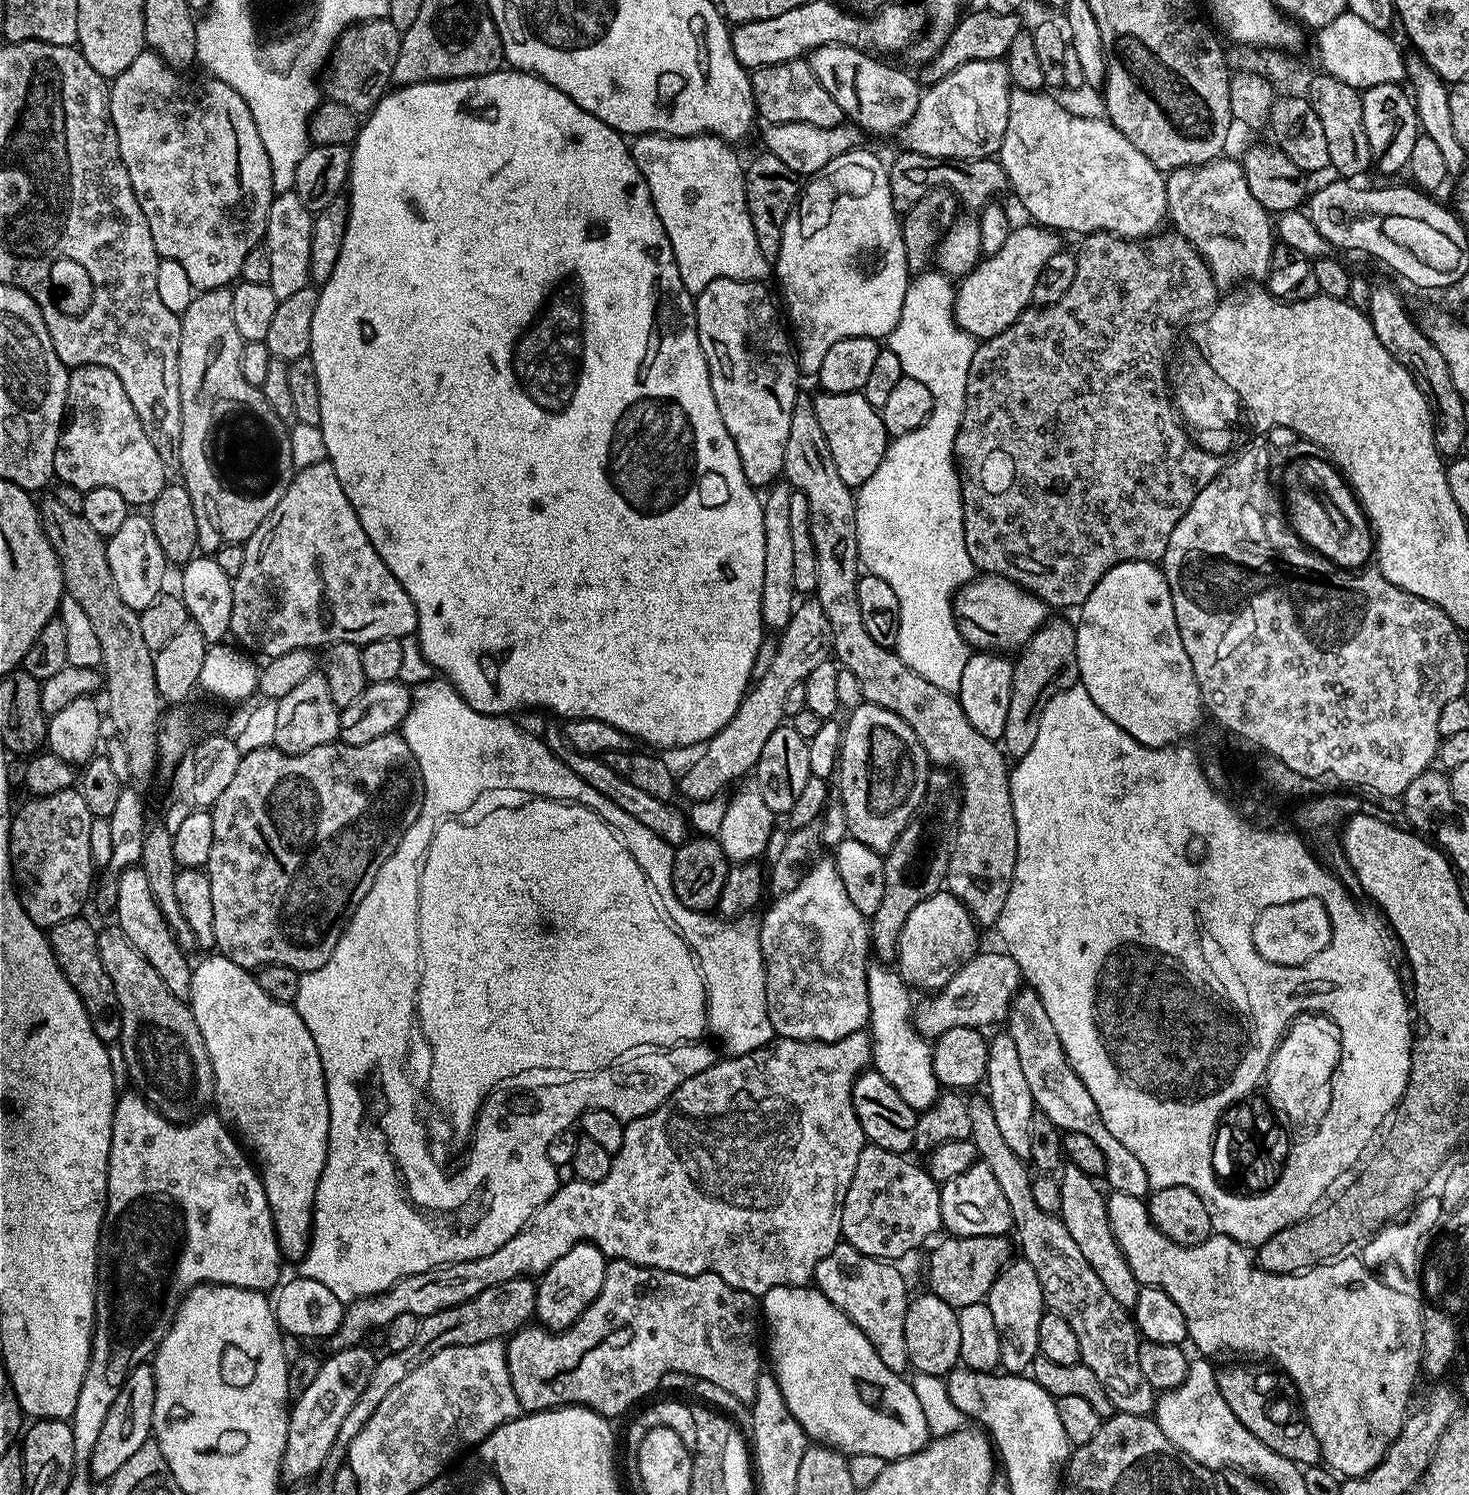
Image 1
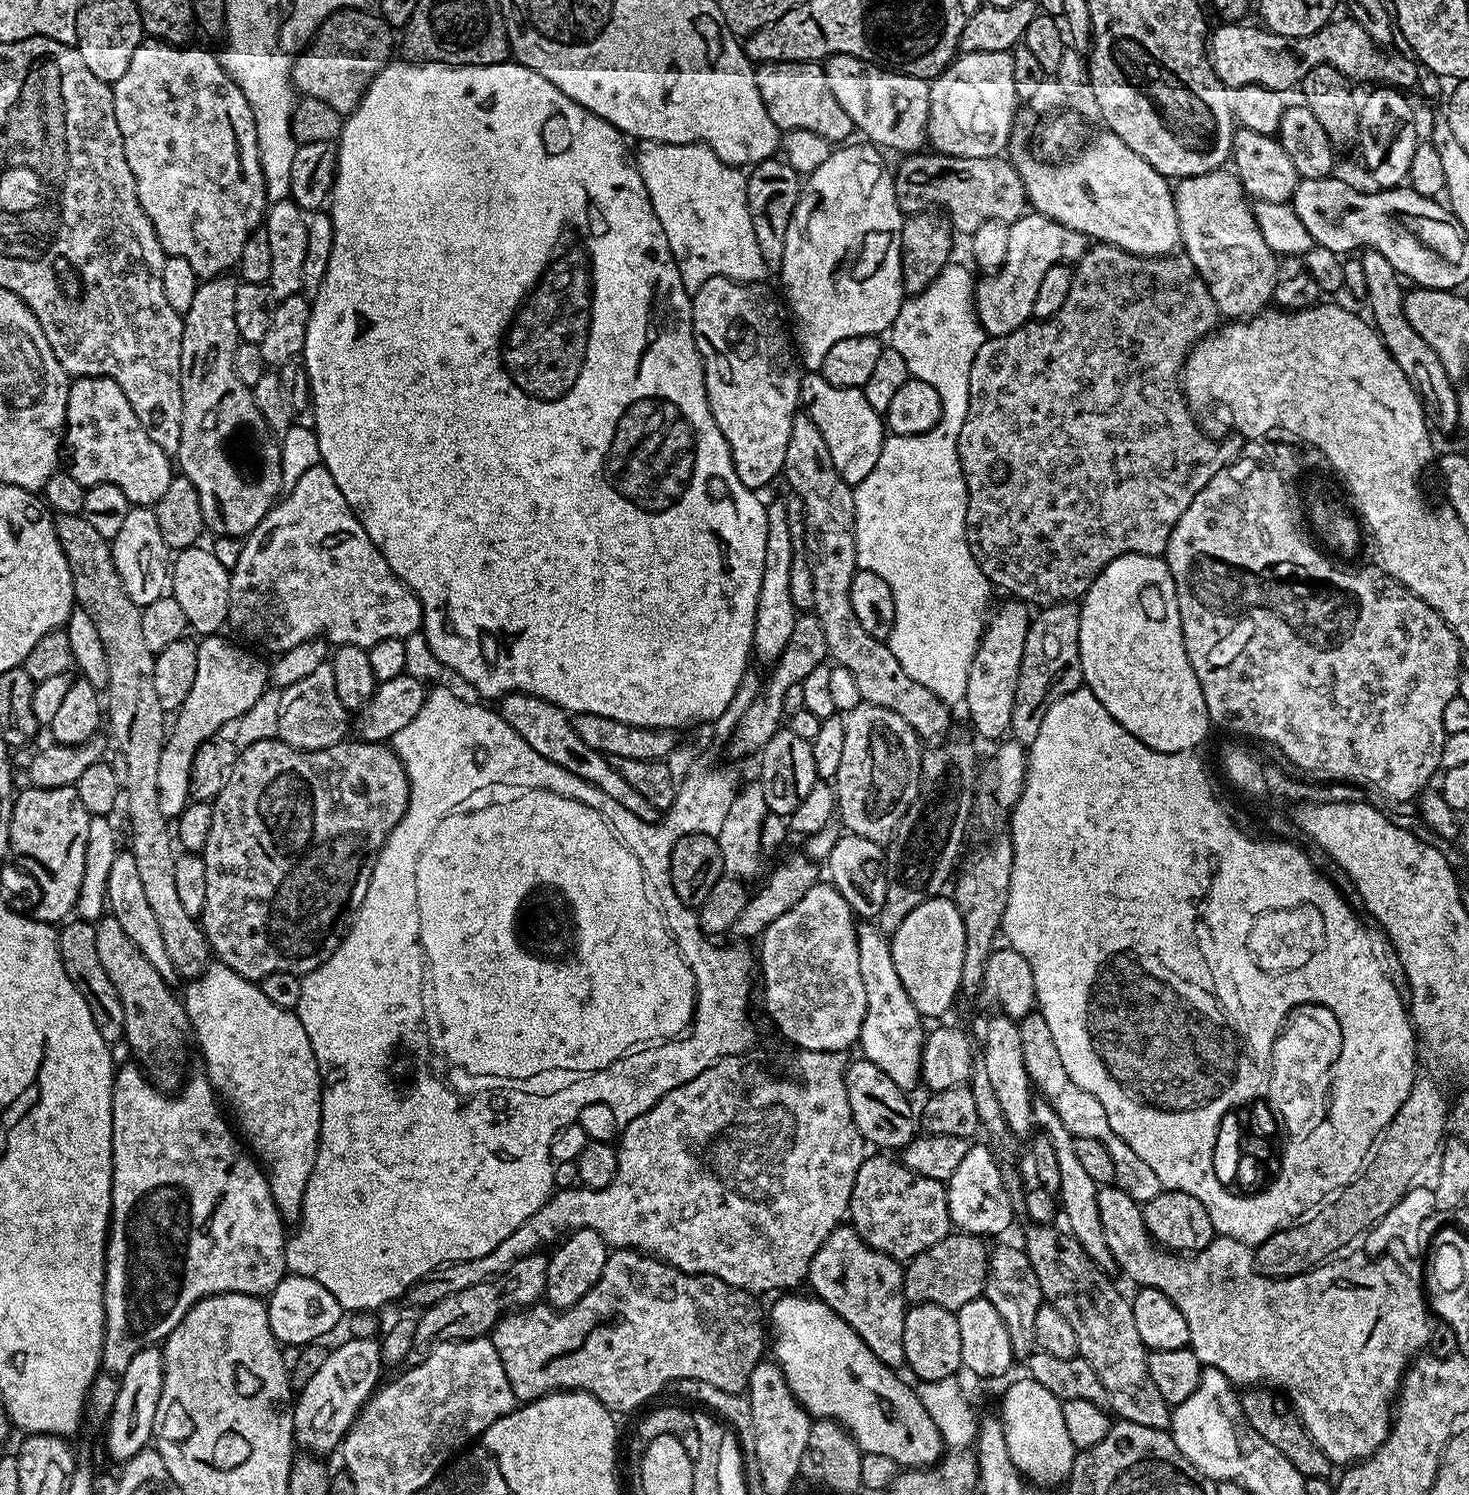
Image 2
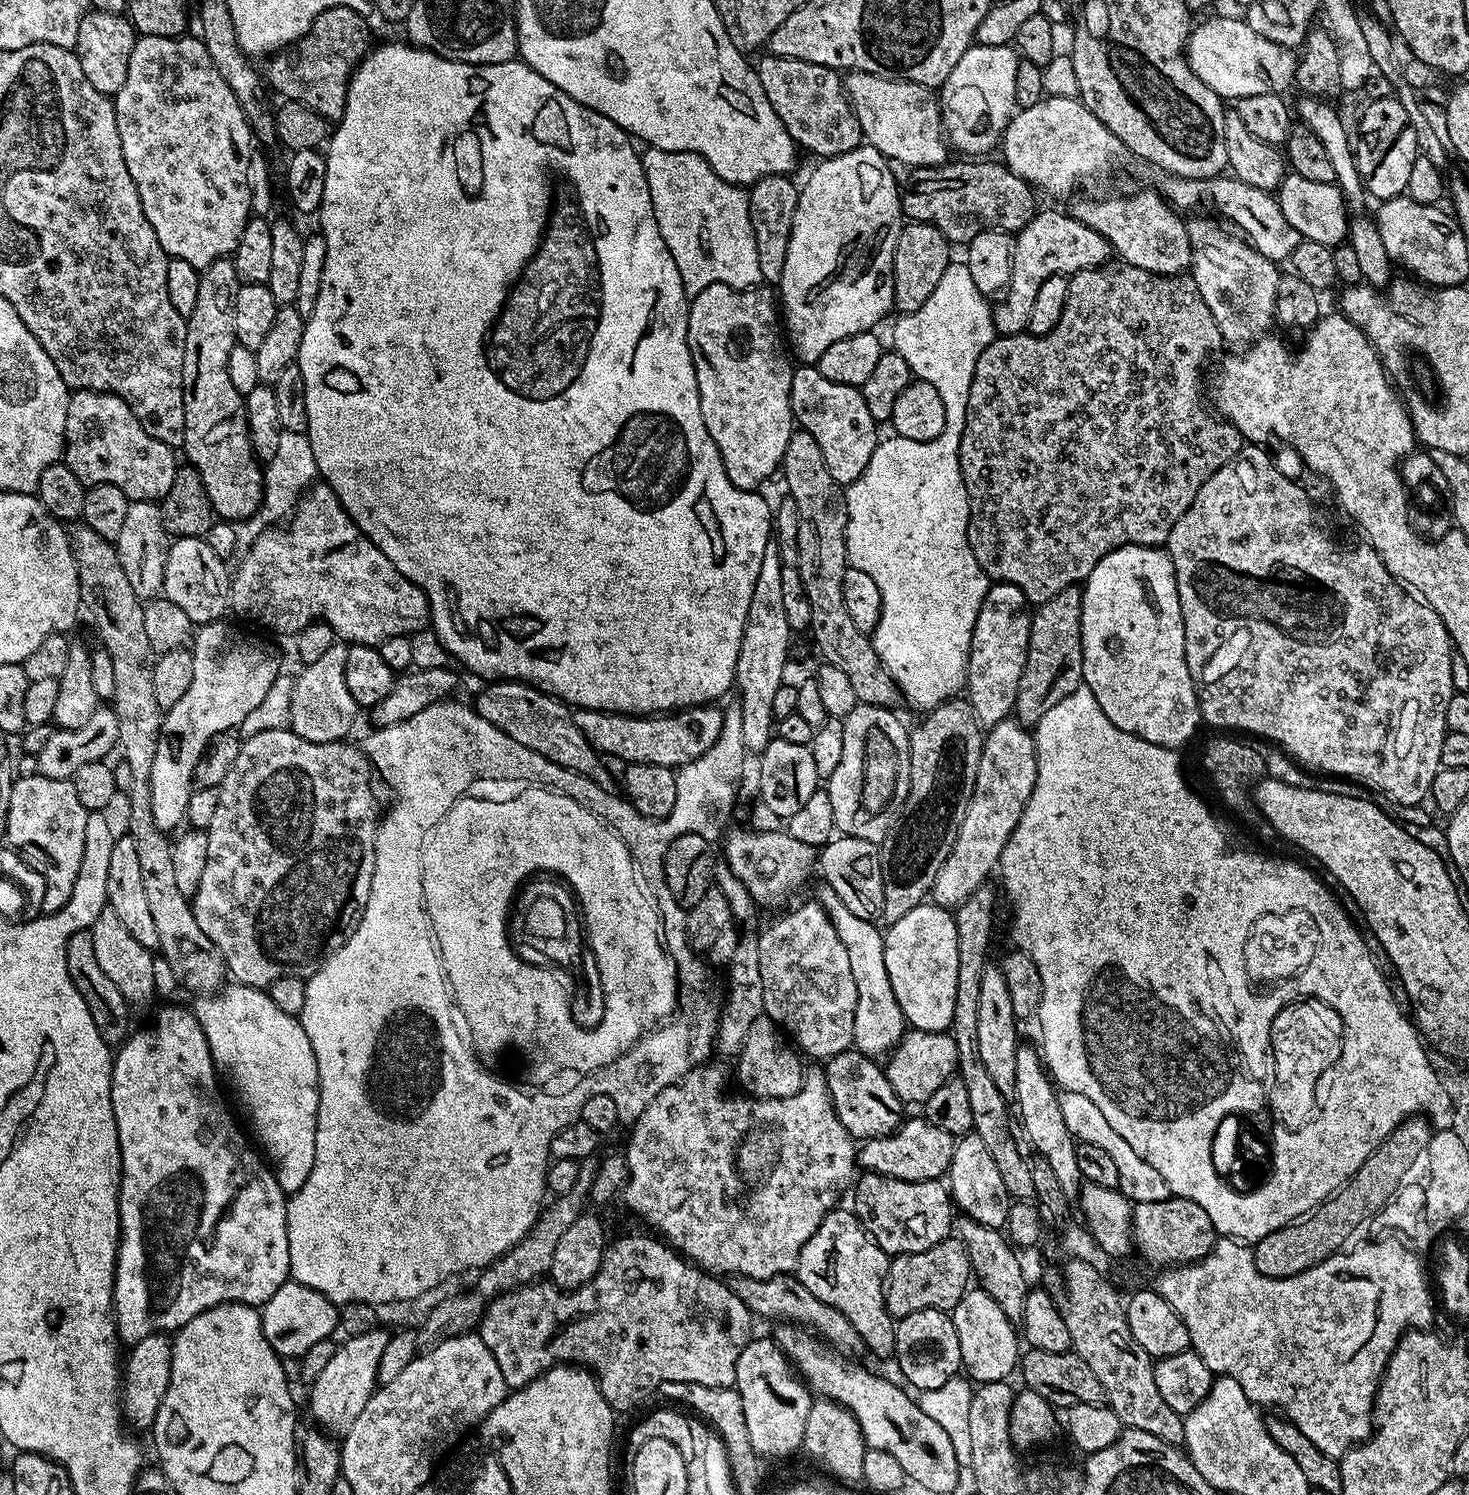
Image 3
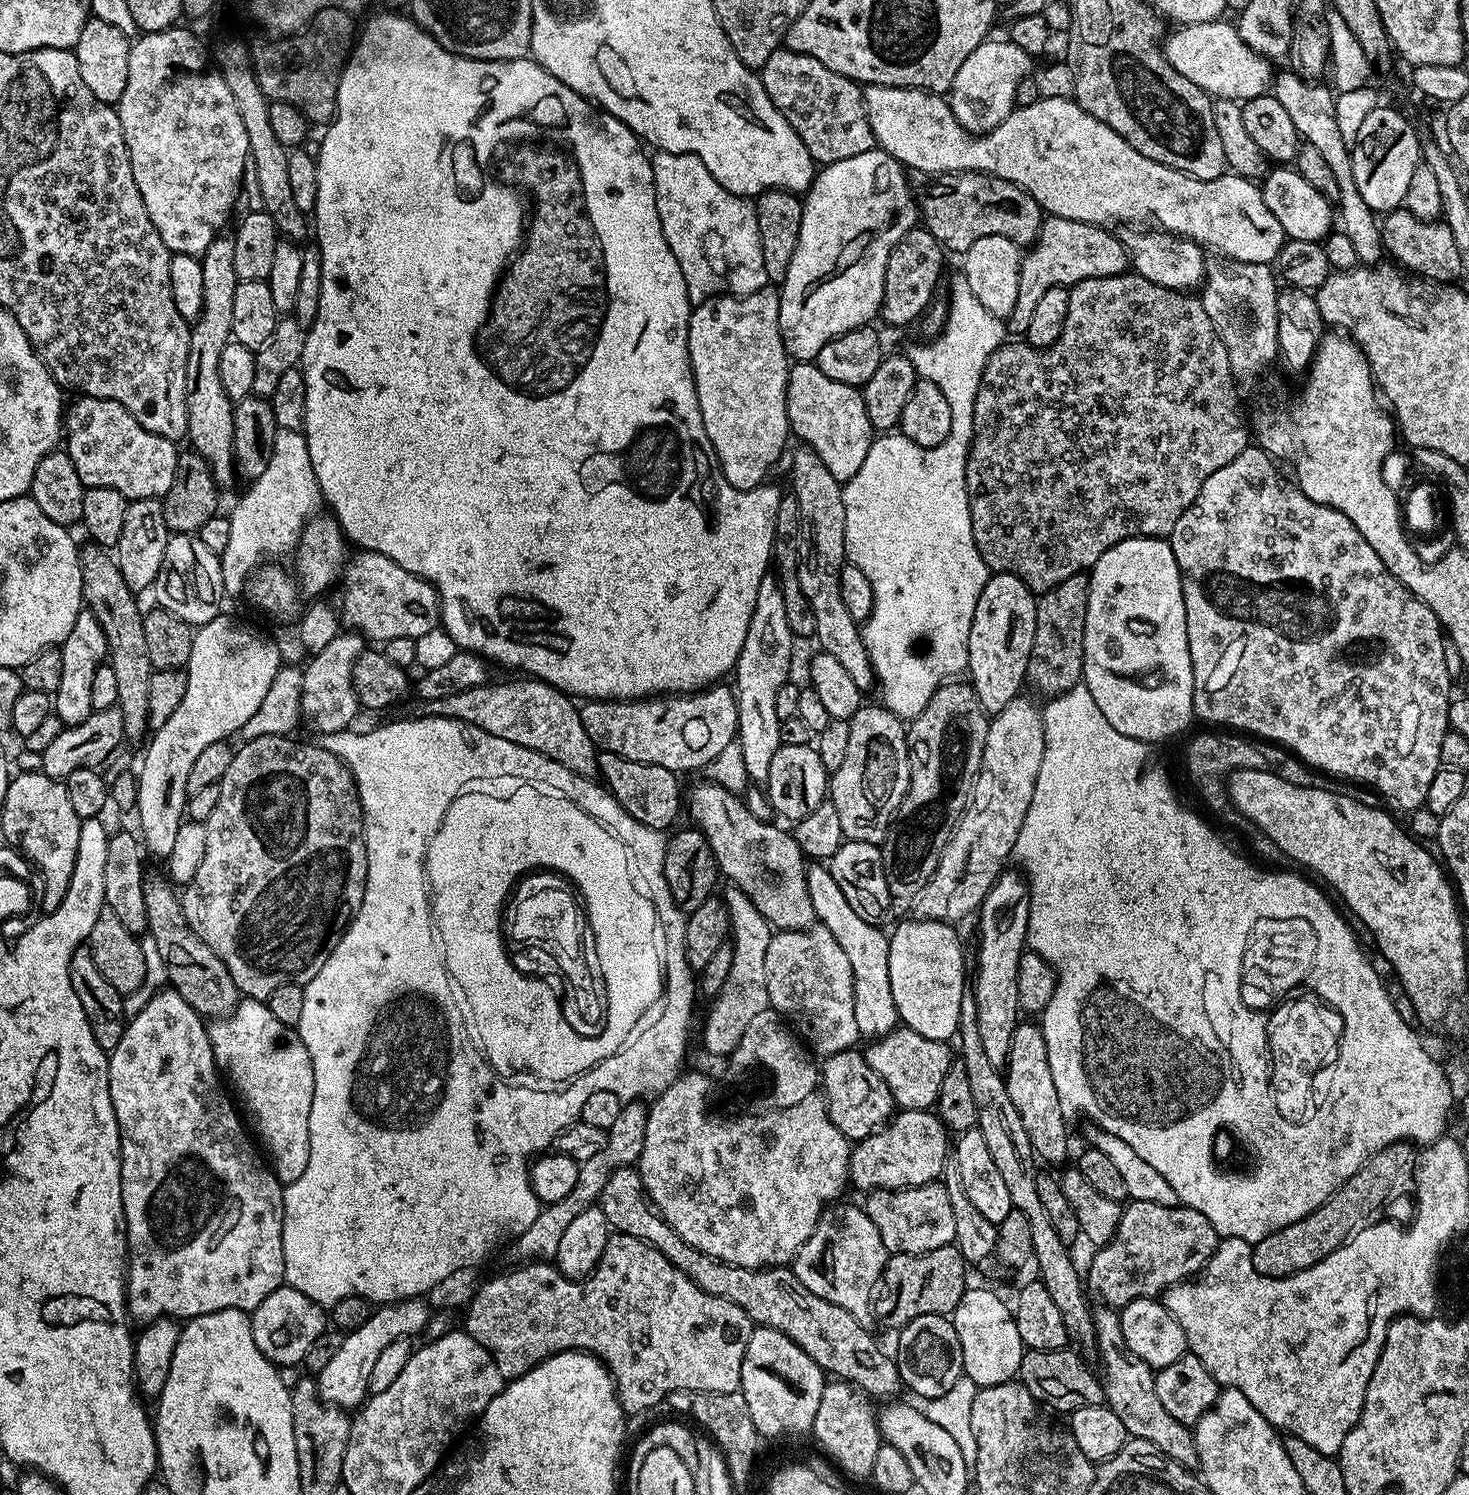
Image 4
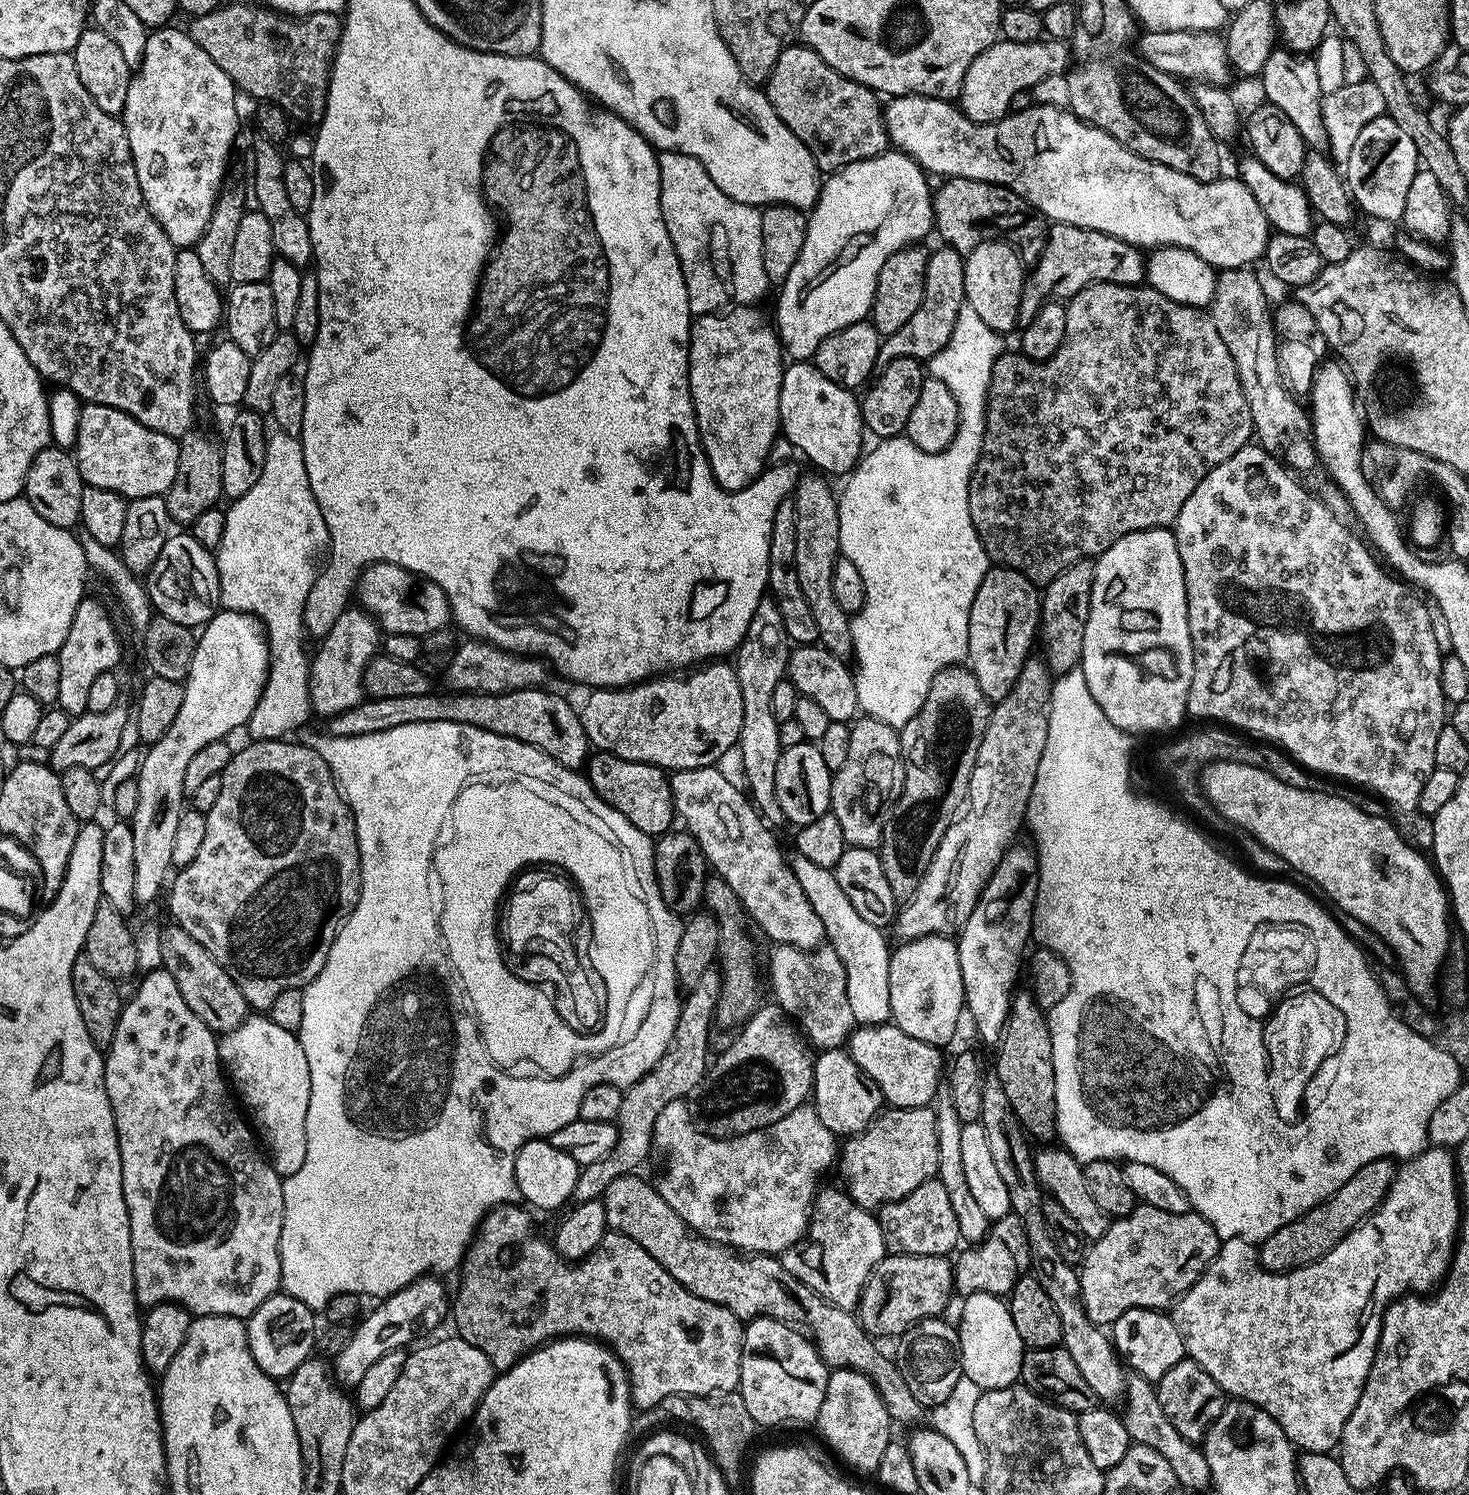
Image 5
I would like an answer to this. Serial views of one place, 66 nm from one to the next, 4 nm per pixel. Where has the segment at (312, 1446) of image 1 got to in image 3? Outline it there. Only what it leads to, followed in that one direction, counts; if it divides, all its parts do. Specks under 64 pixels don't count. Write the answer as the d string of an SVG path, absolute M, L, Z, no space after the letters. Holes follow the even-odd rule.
M373 1330L361 1336L349 1336L337 1347L336 1353L318 1374L317 1380L310 1385L312 1397L308 1400L308 1408L317 1425L329 1434L343 1434L348 1427L362 1414L366 1402L370 1402L372 1393L378 1387L376 1371L382 1358L382 1350L386 1350L389 1338L387 1331Z

